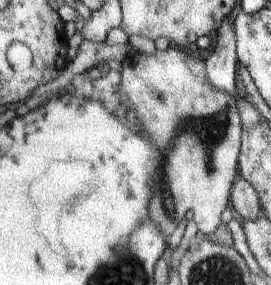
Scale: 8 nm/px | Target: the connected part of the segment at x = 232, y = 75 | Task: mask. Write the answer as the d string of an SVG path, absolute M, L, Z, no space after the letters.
M224 18L214 36L216 37L214 50L203 55L206 78L216 90L232 95L235 92L239 63L235 50L236 36L230 18Z

